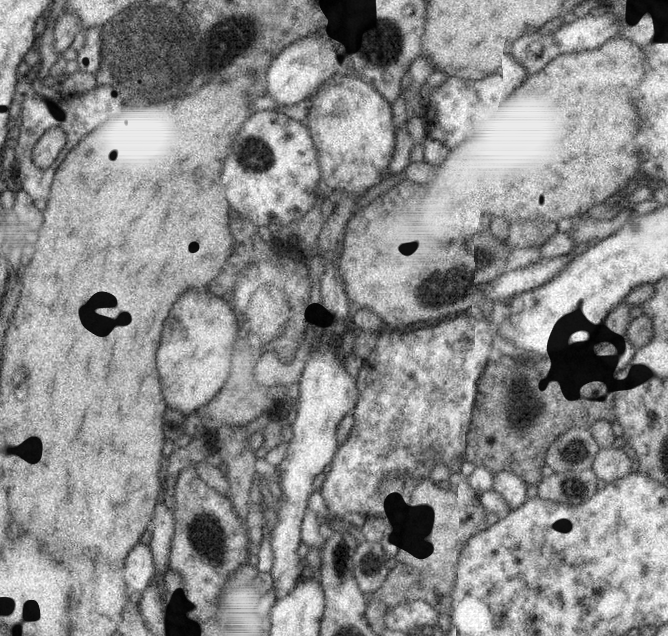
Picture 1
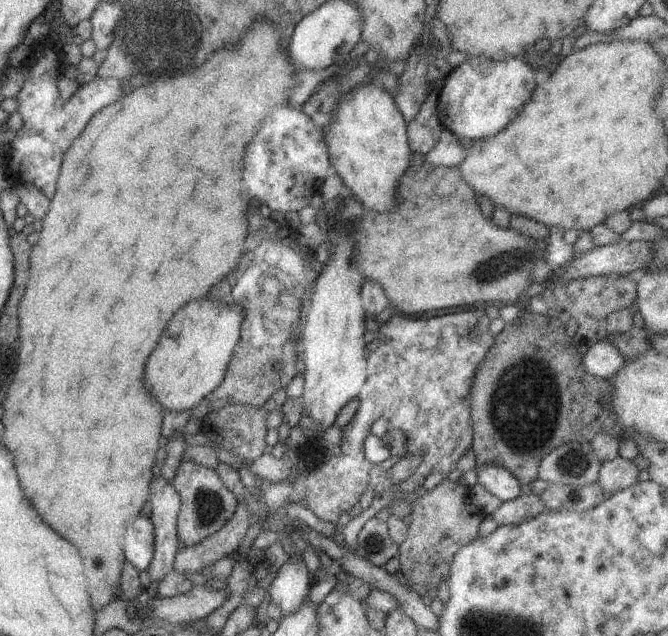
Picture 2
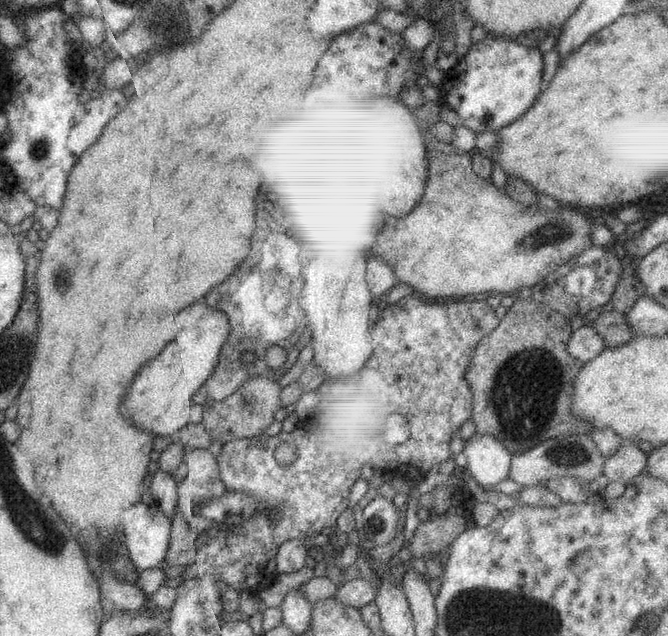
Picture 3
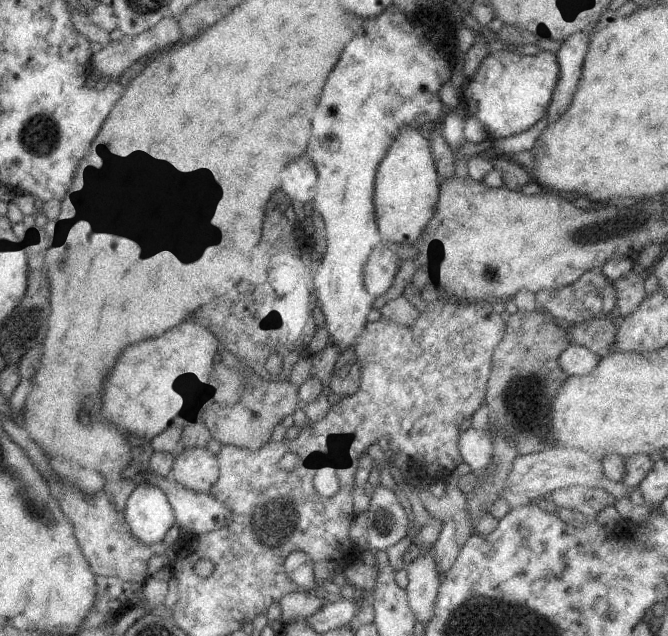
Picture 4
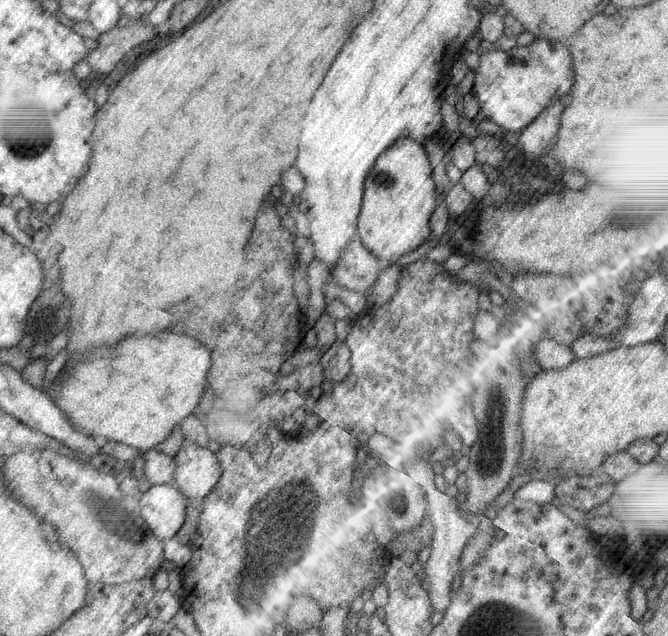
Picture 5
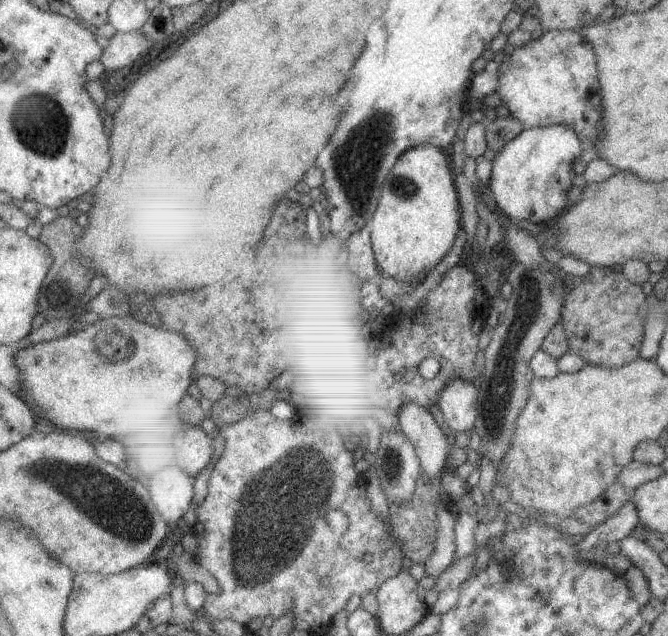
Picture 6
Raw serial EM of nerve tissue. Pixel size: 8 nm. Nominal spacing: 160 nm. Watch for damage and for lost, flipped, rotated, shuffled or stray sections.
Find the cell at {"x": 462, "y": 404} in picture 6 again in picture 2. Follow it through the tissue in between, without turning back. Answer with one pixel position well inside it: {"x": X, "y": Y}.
{"x": 497, "y": 480}

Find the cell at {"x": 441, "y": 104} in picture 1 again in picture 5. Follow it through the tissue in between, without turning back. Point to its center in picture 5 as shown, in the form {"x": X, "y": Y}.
{"x": 512, "y": 87}

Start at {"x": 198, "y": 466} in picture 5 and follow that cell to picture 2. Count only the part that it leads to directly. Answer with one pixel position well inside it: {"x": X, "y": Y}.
{"x": 206, "y": 505}

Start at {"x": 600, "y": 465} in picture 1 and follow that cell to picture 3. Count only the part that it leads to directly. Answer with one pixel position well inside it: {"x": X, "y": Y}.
{"x": 628, "y": 462}

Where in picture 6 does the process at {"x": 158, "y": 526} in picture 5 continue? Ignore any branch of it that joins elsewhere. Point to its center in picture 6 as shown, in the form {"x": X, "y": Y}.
{"x": 171, "y": 489}

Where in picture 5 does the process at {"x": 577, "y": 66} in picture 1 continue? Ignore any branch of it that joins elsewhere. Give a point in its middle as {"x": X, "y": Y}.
{"x": 652, "y": 87}

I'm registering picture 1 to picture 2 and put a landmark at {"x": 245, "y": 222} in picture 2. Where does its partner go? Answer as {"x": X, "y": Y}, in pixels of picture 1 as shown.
{"x": 244, "y": 233}

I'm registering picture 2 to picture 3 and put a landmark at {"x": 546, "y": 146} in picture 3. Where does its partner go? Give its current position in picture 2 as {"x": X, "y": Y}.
{"x": 549, "y": 156}

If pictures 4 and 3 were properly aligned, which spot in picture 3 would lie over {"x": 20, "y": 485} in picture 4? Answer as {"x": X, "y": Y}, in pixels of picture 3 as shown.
{"x": 23, "y": 495}

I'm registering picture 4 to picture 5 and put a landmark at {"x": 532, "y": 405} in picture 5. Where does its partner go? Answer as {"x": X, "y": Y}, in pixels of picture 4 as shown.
{"x": 535, "y": 414}

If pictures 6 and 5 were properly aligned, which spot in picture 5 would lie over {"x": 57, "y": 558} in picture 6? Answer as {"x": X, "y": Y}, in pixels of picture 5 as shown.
{"x": 60, "y": 567}

